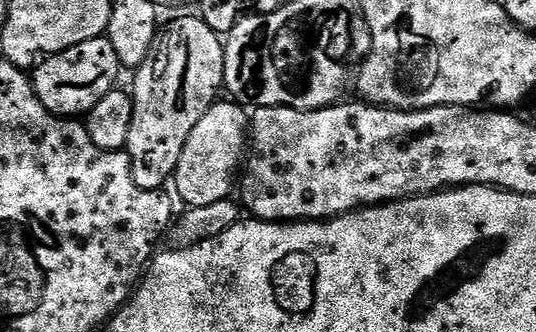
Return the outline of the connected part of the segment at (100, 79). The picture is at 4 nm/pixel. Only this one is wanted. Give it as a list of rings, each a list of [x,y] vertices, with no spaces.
[[[107,37],[83,41],[57,55],[42,58],[32,68],[33,88],[43,101],[43,105],[52,115],[62,117],[85,117],[90,109],[99,105],[109,91],[118,86],[117,74],[123,68],[119,57],[115,57],[115,49],[111,49],[111,41]]]

